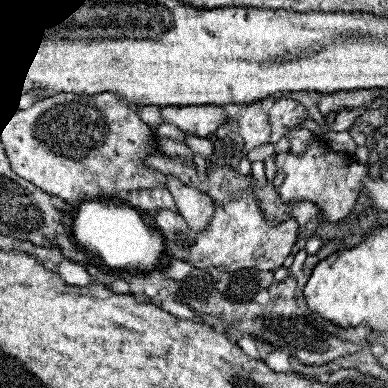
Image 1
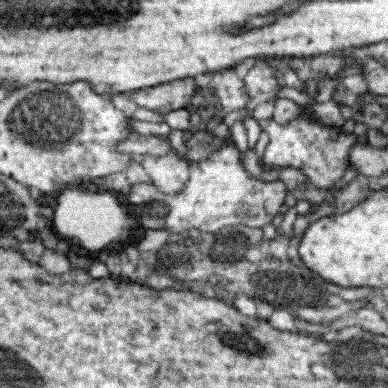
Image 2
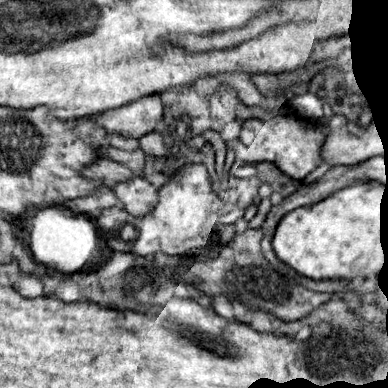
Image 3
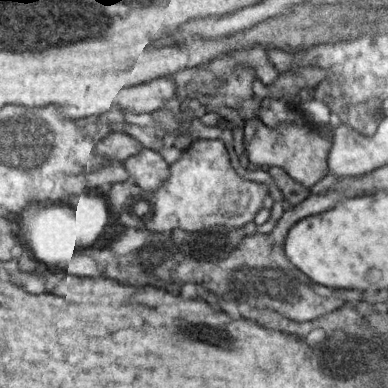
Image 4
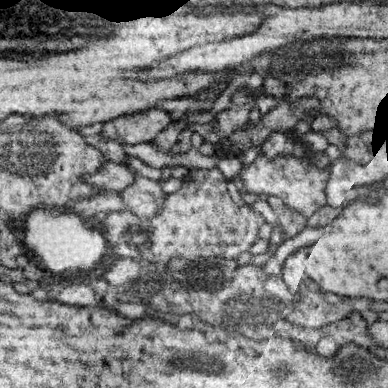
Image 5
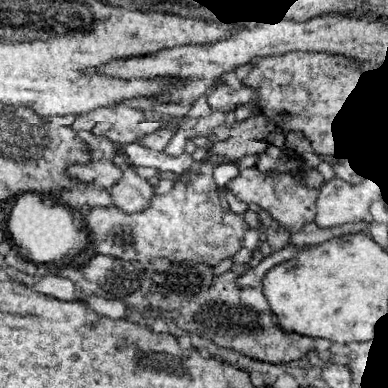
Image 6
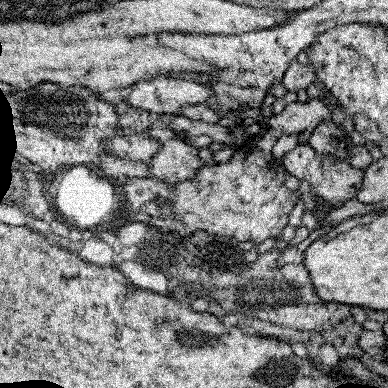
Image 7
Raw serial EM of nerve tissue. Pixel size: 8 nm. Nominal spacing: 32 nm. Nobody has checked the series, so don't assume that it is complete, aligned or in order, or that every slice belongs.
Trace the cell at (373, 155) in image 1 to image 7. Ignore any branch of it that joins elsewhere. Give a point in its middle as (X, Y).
(384, 179)

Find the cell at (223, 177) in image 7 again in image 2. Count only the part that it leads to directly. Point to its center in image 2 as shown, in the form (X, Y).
(220, 193)

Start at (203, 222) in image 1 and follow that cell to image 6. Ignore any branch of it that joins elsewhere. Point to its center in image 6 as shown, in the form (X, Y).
(132, 194)

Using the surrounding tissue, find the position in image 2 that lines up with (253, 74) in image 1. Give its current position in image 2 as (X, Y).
(224, 43)

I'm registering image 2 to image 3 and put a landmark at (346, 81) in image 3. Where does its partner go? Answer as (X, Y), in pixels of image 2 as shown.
(368, 91)

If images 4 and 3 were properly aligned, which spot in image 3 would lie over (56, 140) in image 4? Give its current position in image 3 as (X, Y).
(42, 143)

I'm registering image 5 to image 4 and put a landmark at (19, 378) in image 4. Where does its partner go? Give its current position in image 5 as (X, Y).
(24, 386)

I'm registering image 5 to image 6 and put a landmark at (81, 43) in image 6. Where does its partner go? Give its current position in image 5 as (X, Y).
(98, 52)

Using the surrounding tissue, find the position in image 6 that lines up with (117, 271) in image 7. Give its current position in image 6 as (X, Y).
(76, 304)

